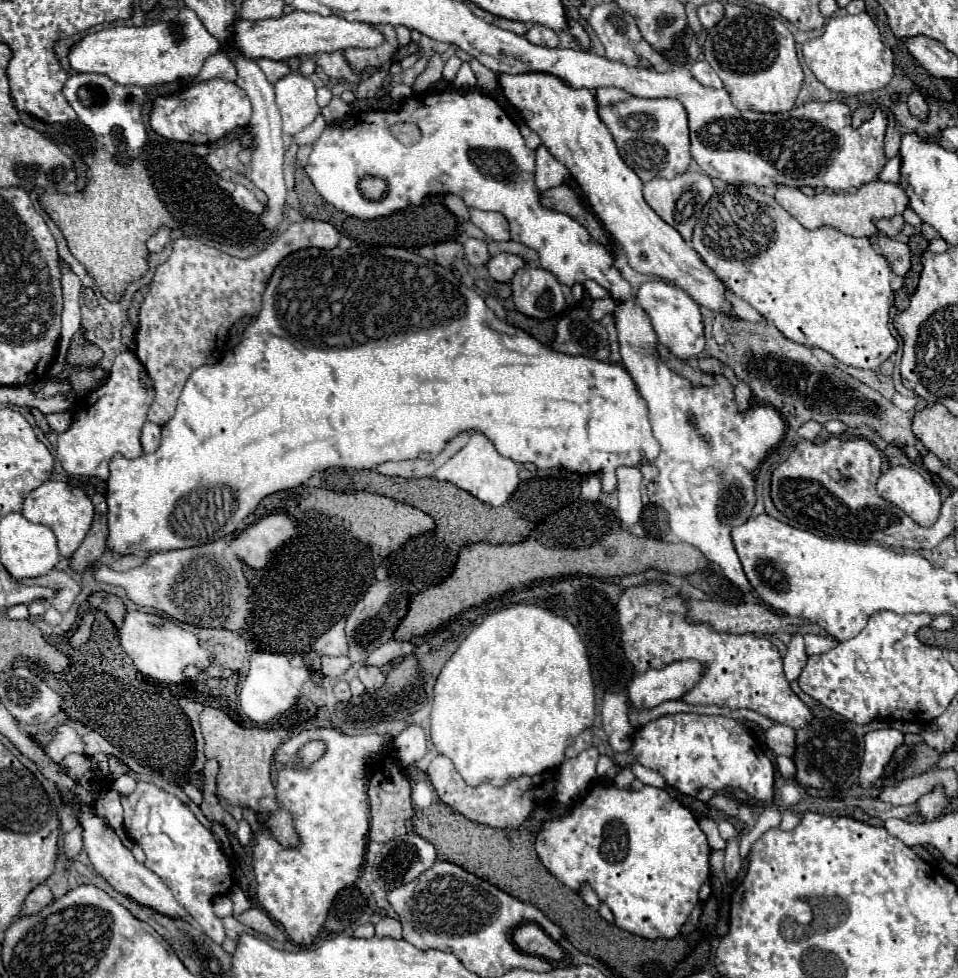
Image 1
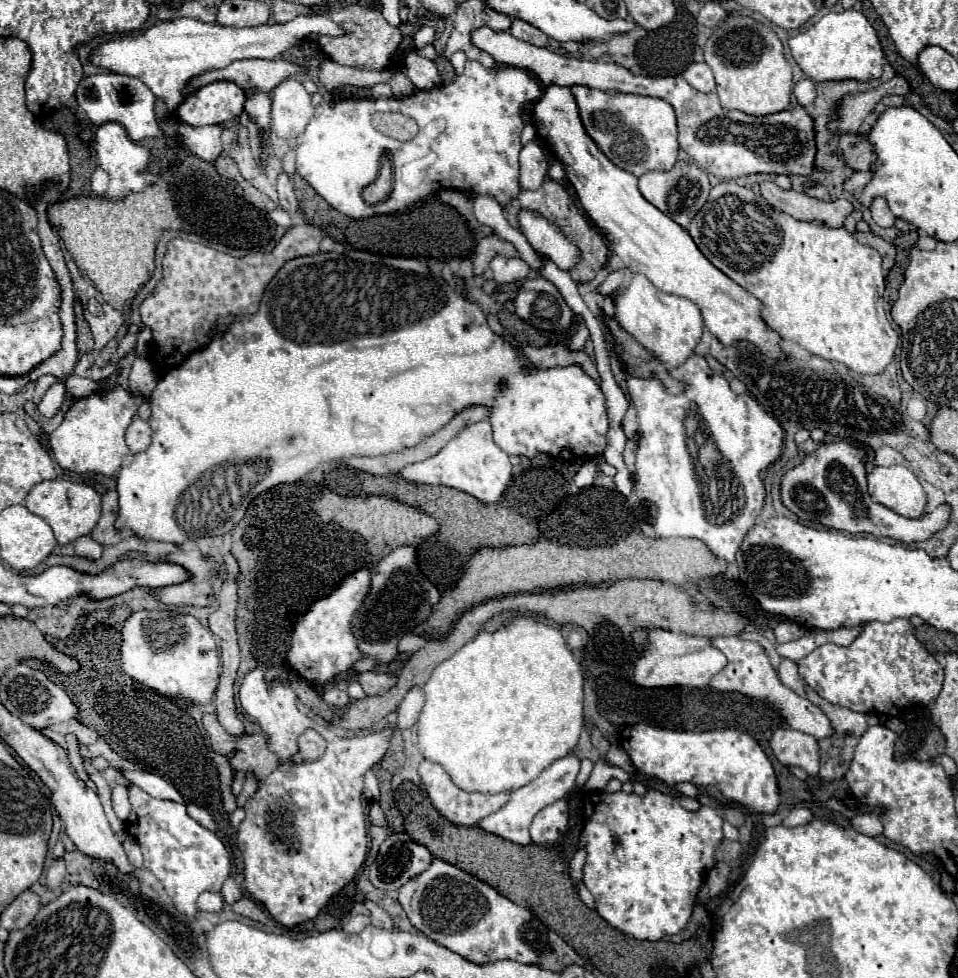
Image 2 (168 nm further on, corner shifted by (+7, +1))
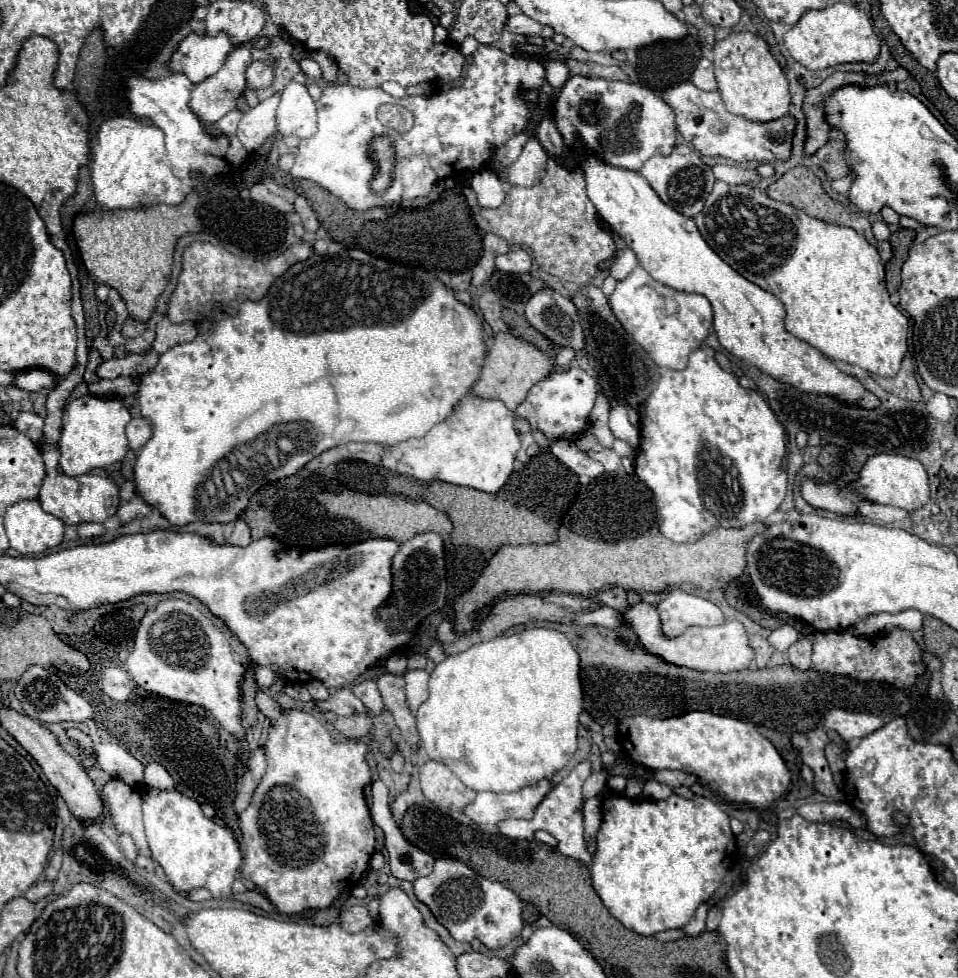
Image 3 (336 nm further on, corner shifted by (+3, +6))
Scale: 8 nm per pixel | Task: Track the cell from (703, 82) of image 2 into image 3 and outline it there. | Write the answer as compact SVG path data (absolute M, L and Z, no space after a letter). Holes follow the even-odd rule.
M702 57L688 81L692 81L702 91L716 91L716 79L714 79L714 65L712 65L712 61Z

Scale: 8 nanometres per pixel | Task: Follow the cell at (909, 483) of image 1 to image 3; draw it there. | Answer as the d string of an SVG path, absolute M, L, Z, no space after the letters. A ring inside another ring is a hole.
M878 453L868 457L864 467L858 471L858 479L848 483L848 489L858 491L868 501L880 505L896 505L904 511L916 511L930 499L928 475L922 463L916 459L908 459L904 455L890 455L890 453Z

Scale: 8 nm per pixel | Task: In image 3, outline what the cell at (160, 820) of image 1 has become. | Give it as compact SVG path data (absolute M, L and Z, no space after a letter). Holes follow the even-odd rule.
M144 789L144 829L154 859L162 865L172 887L186 895L190 889L206 887L214 897L230 897L232 883L242 865L242 853L230 829L208 819L194 799L176 789Z

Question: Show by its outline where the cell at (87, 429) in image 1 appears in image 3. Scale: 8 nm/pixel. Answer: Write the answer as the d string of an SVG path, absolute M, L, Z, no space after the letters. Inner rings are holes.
M84 395L70 401L62 419L62 437L58 443L60 469L66 475L84 475L92 469L102 469L118 463L128 453L128 439L124 427L130 421L130 413L120 399L98 399L94 395Z

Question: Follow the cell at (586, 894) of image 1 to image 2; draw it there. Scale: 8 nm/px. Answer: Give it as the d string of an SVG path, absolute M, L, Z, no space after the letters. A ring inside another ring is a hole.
M579 848L570 862L570 876L574 880L574 886L580 882L582 878L582 868L584 868L584 860L586 860L587 853L584 852L584 848Z

